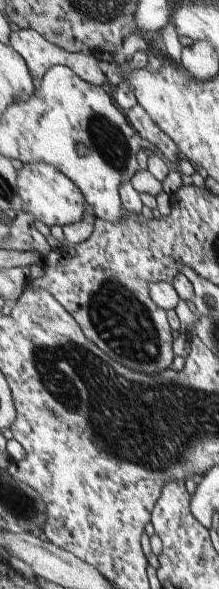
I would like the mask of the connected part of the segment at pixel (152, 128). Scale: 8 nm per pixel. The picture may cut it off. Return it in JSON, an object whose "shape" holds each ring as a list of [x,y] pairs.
{"shape":[[[140,105],[124,112],[133,128],[152,145],[156,145],[167,157],[168,161],[176,166],[181,160],[178,146],[169,135],[150,117],[150,114]]]}

